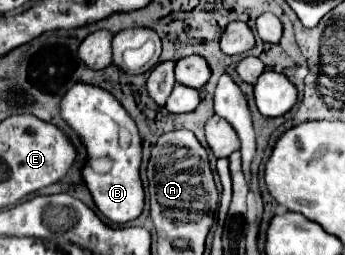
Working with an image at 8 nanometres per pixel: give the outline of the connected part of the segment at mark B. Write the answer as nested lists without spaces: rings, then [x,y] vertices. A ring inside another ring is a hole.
[[[73,85],[61,101],[61,117],[73,127],[87,147],[87,165],[83,167],[83,179],[93,195],[97,209],[113,223],[127,223],[141,215],[145,205],[145,189],[141,183],[141,159],[143,141],[137,125],[125,113],[125,107],[113,93],[107,93],[95,85]],[[99,159],[107,159],[111,167],[107,171],[97,167]]]

